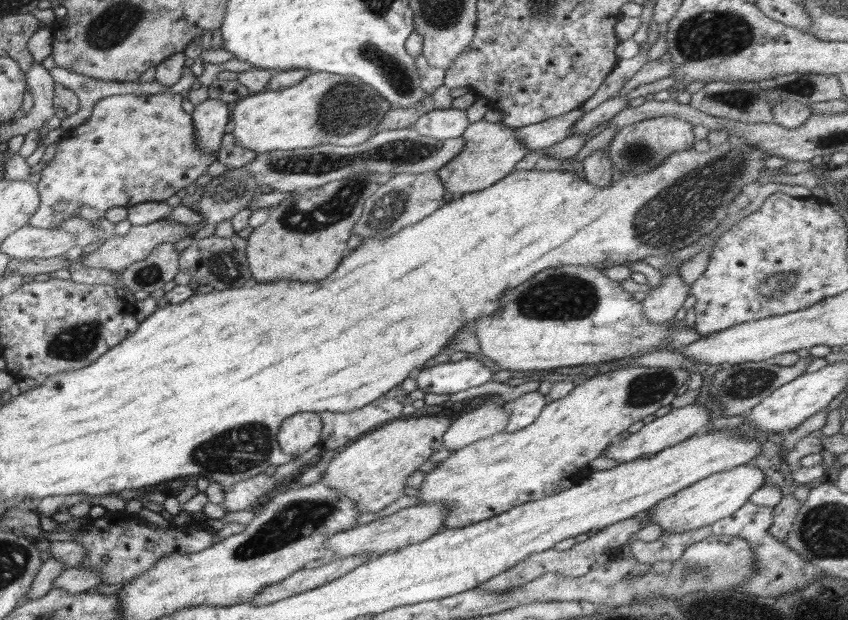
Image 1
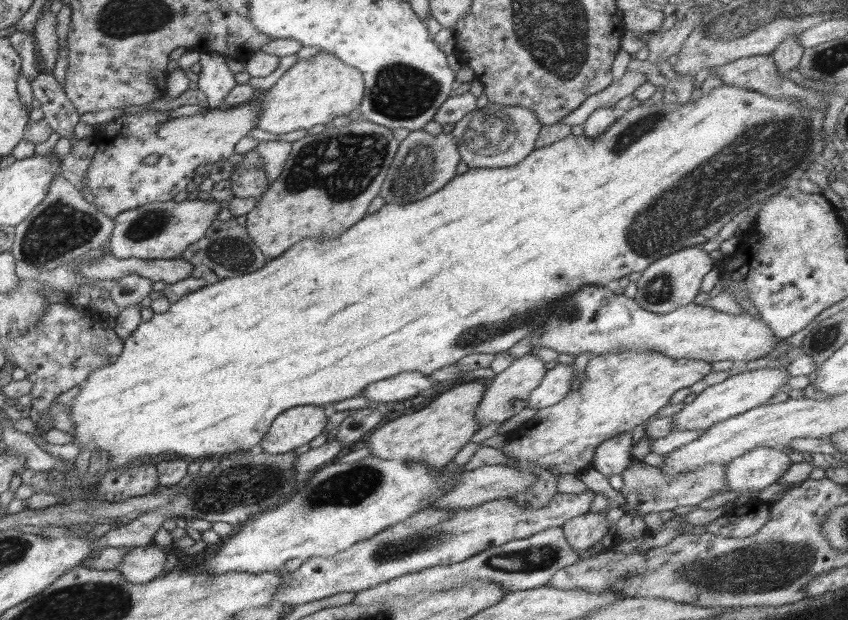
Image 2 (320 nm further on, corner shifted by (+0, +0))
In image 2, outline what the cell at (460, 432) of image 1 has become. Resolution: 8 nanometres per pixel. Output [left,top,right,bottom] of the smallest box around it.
[475,353,547,426]

